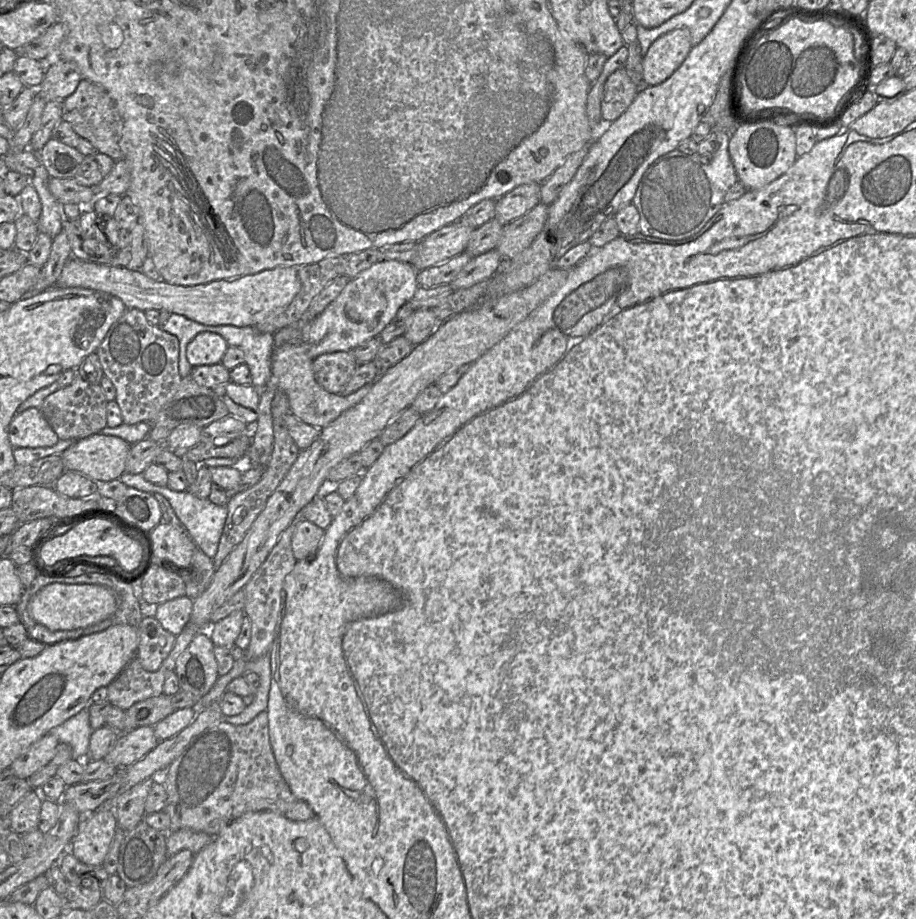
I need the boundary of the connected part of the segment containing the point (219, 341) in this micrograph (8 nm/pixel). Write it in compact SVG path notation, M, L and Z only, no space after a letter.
M200 332L187 345L186 357L192 367L218 364L228 348L225 339L213 332Z

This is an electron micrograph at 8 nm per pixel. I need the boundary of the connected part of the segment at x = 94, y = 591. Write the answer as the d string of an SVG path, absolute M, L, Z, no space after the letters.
M53 583L41 588L29 602L34 621L51 630L74 630L99 623L118 608L118 599L111 589L92 584Z

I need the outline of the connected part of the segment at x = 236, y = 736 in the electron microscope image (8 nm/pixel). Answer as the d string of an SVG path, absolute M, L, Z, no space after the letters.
M266 710L244 725L236 726L222 721L207 728L192 738L181 754L159 777L167 793L167 802L163 811L170 817L170 832L190 829L216 836L231 822L250 812L271 811L297 822L315 817L311 807L294 796L278 768L270 743Z

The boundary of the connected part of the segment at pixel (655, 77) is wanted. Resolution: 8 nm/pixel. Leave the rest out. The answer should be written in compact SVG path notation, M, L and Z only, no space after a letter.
M677 28L657 38L643 57L643 80L655 86L668 79L692 48L687 28Z

